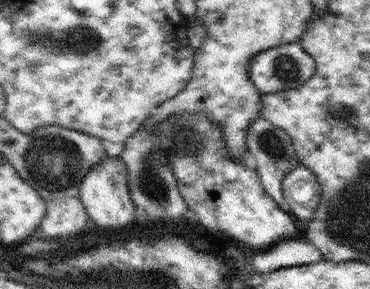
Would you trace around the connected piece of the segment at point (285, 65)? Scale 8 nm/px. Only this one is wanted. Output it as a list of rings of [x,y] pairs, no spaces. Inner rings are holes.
[[[299,41],[258,52],[248,68],[249,78],[260,93],[298,89],[316,71],[316,62]]]

